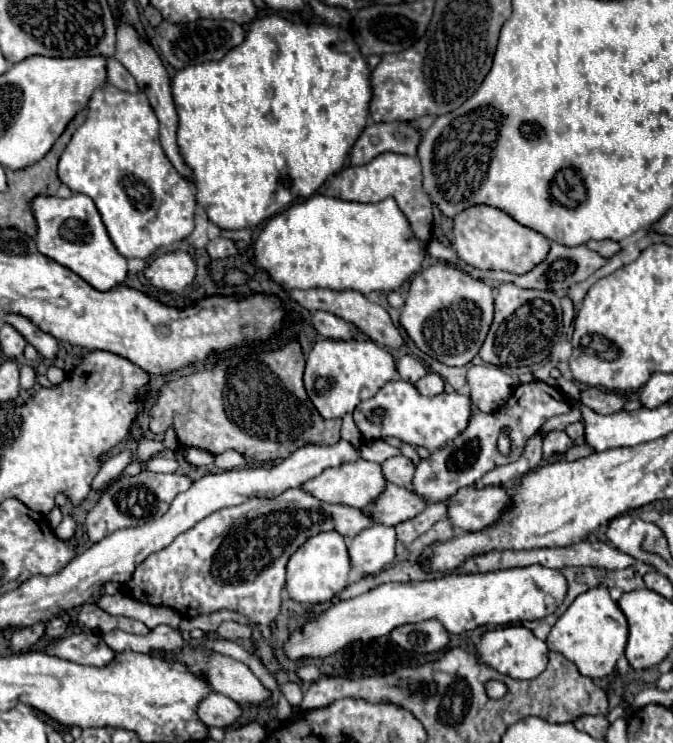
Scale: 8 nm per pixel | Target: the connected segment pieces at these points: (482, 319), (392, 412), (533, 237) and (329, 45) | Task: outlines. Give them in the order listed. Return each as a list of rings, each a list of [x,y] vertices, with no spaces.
[[[443,262],[415,274],[399,316],[399,324],[417,348],[447,366],[465,366],[477,356],[489,332],[491,320],[491,288],[485,282],[471,278],[467,272]]]
[[[391,380],[373,398],[363,400],[355,412],[355,424],[365,440],[399,438],[411,446],[425,446],[427,450],[437,450],[449,440],[457,438],[471,420],[471,400],[469,396],[457,392],[443,392],[439,396],[427,398],[417,392],[411,382]]]
[[[471,206],[463,210],[453,220],[453,234],[455,242],[453,248],[457,256],[477,270],[505,270],[511,274],[527,274],[539,262],[545,260],[549,252],[549,240],[507,216],[491,206]]]
[[[271,14],[271,16],[255,20],[243,44],[235,46],[221,60],[203,62],[203,64],[195,64],[195,66],[187,66],[179,70],[173,78],[171,88],[173,88],[173,100],[179,114],[177,142],[179,142],[183,160],[193,170],[193,182],[197,186],[197,204],[201,204],[207,210],[211,222],[215,222],[219,228],[225,228],[225,230],[253,228],[261,224],[263,220],[271,218],[273,214],[281,212],[295,200],[315,194],[331,174],[339,172],[345,166],[345,156],[349,154],[351,146],[355,144],[363,128],[367,126],[369,102],[373,98],[371,68],[367,60],[363,58],[363,54],[359,52],[359,46],[355,44],[349,30],[341,26],[329,26],[329,24],[297,24],[279,14]]]

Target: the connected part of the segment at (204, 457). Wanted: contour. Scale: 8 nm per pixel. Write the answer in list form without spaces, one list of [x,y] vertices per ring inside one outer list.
[[[179,446],[179,450],[185,454],[185,458],[187,458],[193,466],[209,466],[209,464],[213,464],[213,460],[215,460],[209,452],[203,452],[203,450],[199,450],[199,448],[183,448],[183,446]]]

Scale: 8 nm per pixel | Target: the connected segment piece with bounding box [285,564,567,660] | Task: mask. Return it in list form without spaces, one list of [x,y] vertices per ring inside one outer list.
[[[539,564],[523,566],[523,568],[509,568],[509,570],[497,570],[487,574],[449,574],[437,580],[421,580],[421,582],[387,582],[381,584],[357,598],[337,602],[333,608],[325,610],[321,616],[309,620],[301,630],[293,632],[291,638],[285,644],[285,654],[289,658],[303,658],[303,656],[329,656],[337,652],[339,648],[345,648],[347,644],[355,640],[371,640],[387,636],[393,628],[423,620],[439,620],[447,632],[461,634],[463,630],[475,630],[477,626],[485,624],[515,624],[515,622],[527,622],[527,620],[539,620],[553,612],[567,596],[567,580],[559,570],[551,570]]]

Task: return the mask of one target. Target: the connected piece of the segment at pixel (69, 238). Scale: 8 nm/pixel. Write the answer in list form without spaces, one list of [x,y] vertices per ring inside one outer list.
[[[37,196],[33,200],[33,212],[37,220],[37,248],[43,256],[67,266],[99,292],[113,290],[125,282],[127,258],[123,258],[113,246],[101,222],[101,216],[89,196]]]

